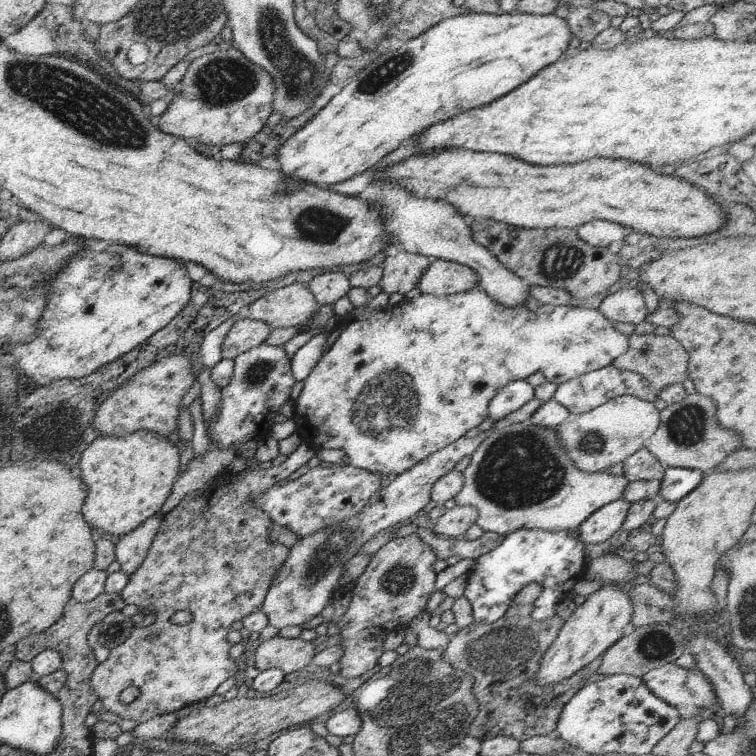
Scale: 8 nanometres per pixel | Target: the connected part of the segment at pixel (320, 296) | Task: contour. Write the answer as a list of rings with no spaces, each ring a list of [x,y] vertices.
[[[329,272],[318,275],[308,283],[319,305],[333,304],[346,296],[351,289],[349,275],[343,272]]]

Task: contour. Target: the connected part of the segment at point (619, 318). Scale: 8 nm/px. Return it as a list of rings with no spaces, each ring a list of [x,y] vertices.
[[[639,288],[618,289],[605,296],[599,311],[611,322],[640,324],[648,316],[648,306]]]

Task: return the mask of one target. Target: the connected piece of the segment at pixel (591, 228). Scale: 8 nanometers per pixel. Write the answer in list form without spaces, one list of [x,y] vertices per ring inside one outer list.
[[[592,220],[575,228],[578,238],[582,238],[586,244],[596,247],[606,247],[616,240],[624,240],[631,231],[616,222],[608,220]]]

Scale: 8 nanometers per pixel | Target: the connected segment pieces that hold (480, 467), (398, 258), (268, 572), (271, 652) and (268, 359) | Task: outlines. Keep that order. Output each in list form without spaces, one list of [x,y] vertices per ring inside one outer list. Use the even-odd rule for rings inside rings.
[[[528,420],[498,428],[488,436],[482,436],[482,442],[470,457],[470,463],[463,471],[464,488],[457,494],[455,500],[458,506],[472,506],[479,512],[476,524],[484,532],[496,534],[510,534],[515,530],[543,530],[546,532],[560,532],[578,528],[584,520],[605,504],[622,499],[624,490],[629,484],[626,477],[615,476],[609,471],[582,472],[576,468],[574,460],[562,448],[560,440],[556,438],[553,428],[534,426]]]
[[[406,250],[392,252],[383,262],[384,274],[380,280],[380,287],[386,294],[408,294],[418,286],[422,274],[434,257],[406,252]]]
[[[302,440],[300,446],[280,466],[267,469],[258,466],[254,470],[240,471],[237,474],[223,472],[222,481],[214,479],[210,490],[186,496],[168,516],[162,518],[162,524],[151,540],[142,564],[130,576],[126,587],[119,594],[126,604],[138,608],[139,618],[154,616],[156,621],[146,626],[146,630],[138,630],[132,642],[112,646],[108,658],[97,663],[91,674],[92,688],[120,718],[134,719],[141,723],[152,716],[170,714],[186,706],[202,705],[228,678],[236,676],[238,663],[230,658],[231,645],[227,639],[230,626],[249,614],[262,610],[266,594],[276,580],[278,570],[288,560],[288,549],[270,540],[273,528],[270,516],[259,505],[255,505],[254,500],[260,494],[268,492],[276,482],[286,481],[292,472],[304,466],[315,453],[315,448]],[[178,610],[188,610],[192,614],[192,620],[183,626],[173,624],[172,614],[176,614]],[[159,632],[162,634],[161,640],[156,638],[158,642],[155,644],[149,642],[148,636],[156,636]],[[130,686],[135,686],[140,694],[131,703],[124,704],[118,696],[124,688]]]
[[[276,635],[264,640],[254,651],[254,667],[259,671],[280,668],[285,674],[298,672],[311,664],[316,648],[299,636],[289,639]]]
[[[261,344],[239,354],[233,361],[230,382],[220,390],[218,416],[214,424],[205,424],[212,449],[232,450],[234,446],[242,448],[252,438],[256,442],[264,440],[271,434],[274,418],[290,398],[290,391],[296,383],[292,376],[292,360],[287,357],[284,346]]]

